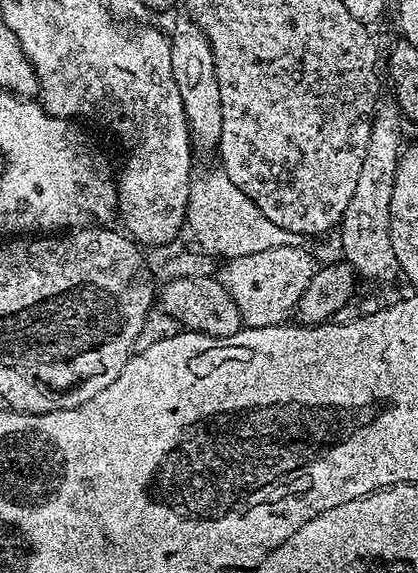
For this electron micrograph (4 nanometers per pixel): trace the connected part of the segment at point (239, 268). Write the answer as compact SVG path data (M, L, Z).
M305 245L268 248L250 256L229 258L221 265L223 267L216 272L217 280L236 300L247 329L281 326L289 319L286 318L289 314L291 317L297 311L300 296L304 288L308 288L308 280L312 280L316 269L316 261L306 249Z

